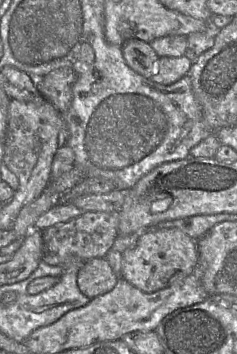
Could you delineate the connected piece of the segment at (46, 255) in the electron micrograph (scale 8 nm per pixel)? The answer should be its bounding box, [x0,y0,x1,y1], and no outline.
[42,212,119,266]

